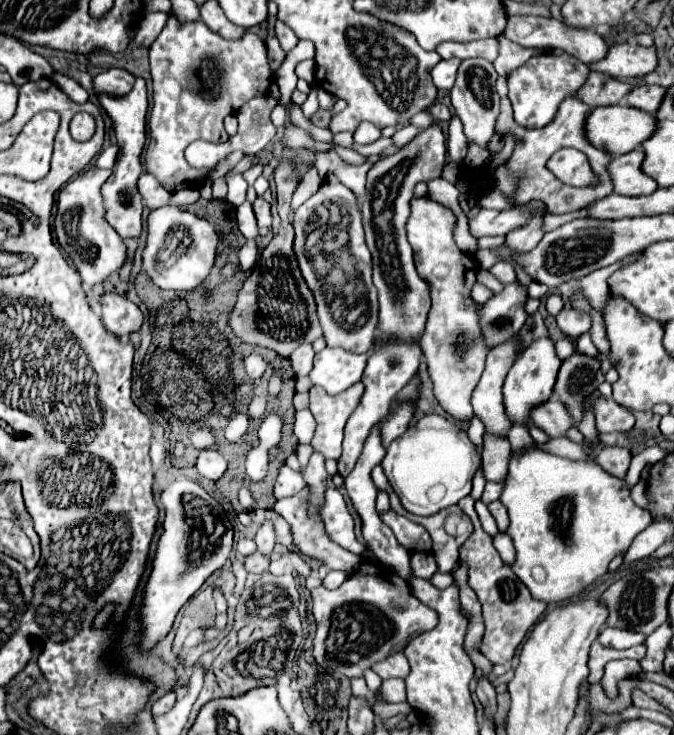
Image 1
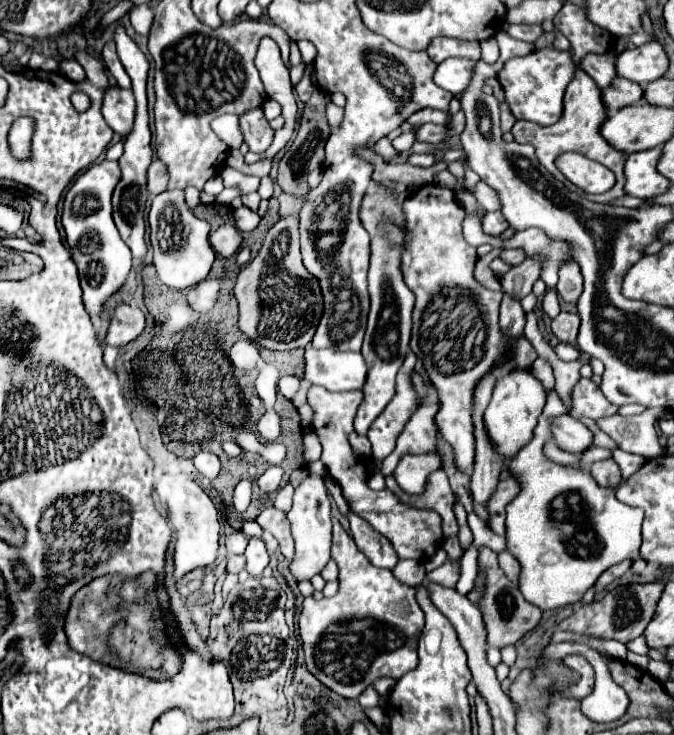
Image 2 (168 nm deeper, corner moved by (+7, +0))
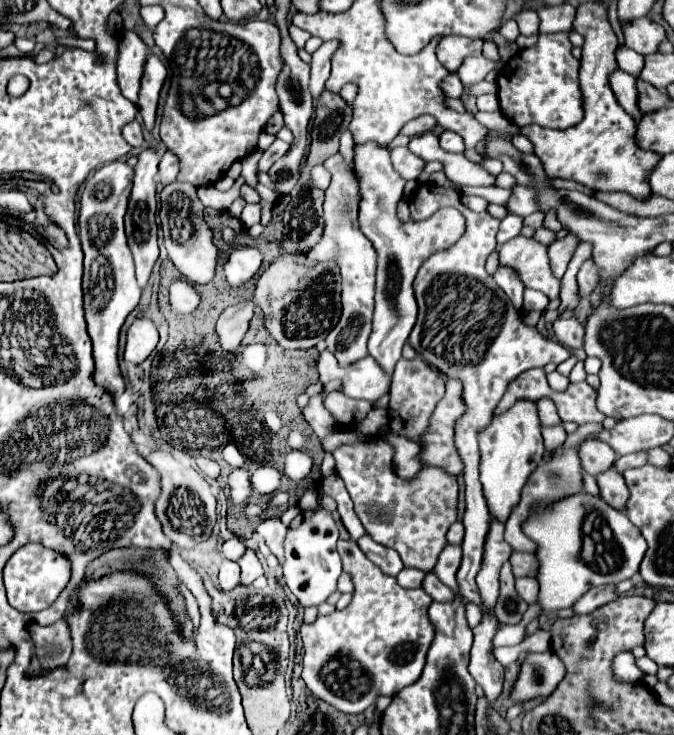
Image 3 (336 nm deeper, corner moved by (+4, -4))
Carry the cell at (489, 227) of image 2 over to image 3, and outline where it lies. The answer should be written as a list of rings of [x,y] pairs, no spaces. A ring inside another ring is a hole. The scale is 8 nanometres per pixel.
[[[510,213],[510,215],[500,223],[500,231],[498,231],[498,245],[504,245],[504,243],[506,243],[506,241],[510,241],[512,237],[520,235],[522,227],[524,227],[524,217],[520,217],[520,215],[512,215],[512,213]]]

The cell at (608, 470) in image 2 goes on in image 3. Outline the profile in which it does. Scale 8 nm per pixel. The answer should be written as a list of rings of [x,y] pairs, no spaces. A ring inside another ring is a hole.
[[[612,469],[612,471],[604,471],[604,475],[600,475],[596,479],[598,479],[598,487],[600,487],[600,497],[616,511],[626,513],[626,501],[630,497],[630,493],[628,493],[622,473]]]

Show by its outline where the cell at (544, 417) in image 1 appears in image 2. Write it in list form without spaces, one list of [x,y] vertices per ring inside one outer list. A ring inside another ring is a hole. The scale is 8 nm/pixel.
[[[559,415],[551,421],[551,433],[557,447],[569,453],[581,453],[585,447],[591,445],[593,435],[591,431],[571,415]]]

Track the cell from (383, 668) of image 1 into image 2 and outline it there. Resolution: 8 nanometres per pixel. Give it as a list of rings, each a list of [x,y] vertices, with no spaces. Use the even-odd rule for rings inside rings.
[[[377,677],[375,683],[373,683],[373,687],[377,689],[379,695],[389,695],[391,689],[395,687],[395,683],[397,683],[397,681],[395,681],[393,677]]]

